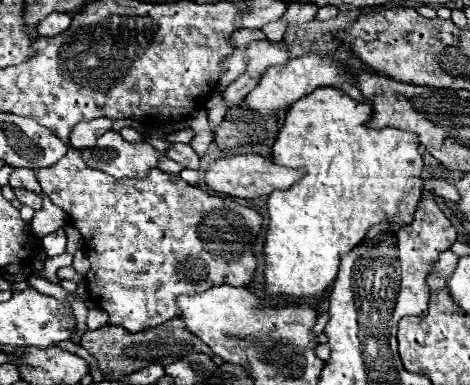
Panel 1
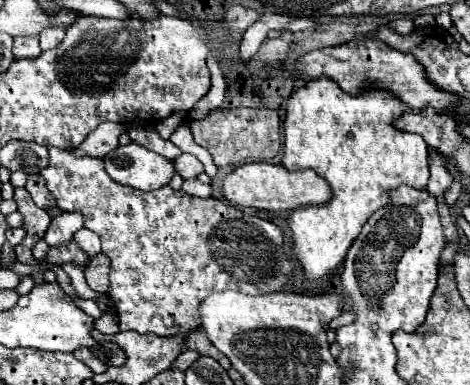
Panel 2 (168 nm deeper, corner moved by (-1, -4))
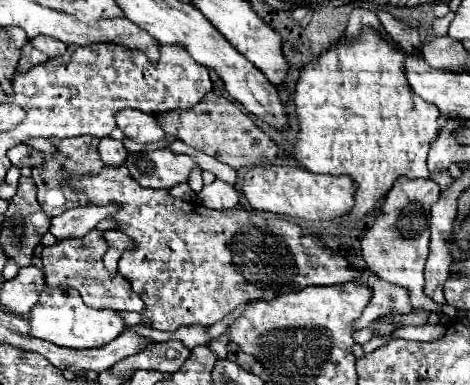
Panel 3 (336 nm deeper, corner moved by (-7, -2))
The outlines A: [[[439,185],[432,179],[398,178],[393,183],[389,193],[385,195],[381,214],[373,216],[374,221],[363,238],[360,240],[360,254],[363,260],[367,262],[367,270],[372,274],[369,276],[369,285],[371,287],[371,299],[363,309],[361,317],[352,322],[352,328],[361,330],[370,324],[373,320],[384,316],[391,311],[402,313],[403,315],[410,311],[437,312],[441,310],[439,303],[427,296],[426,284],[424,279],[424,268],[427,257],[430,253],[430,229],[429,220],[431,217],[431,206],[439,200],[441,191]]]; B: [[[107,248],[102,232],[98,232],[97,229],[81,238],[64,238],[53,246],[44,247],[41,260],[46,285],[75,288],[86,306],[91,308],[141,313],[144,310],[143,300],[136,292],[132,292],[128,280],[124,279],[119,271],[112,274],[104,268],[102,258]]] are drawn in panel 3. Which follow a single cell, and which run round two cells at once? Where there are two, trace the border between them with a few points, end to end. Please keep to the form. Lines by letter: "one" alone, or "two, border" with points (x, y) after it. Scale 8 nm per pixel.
A: two, border (372, 275), (385, 281), (399, 284), (407, 292), (408, 302), (412, 310)
B: one

